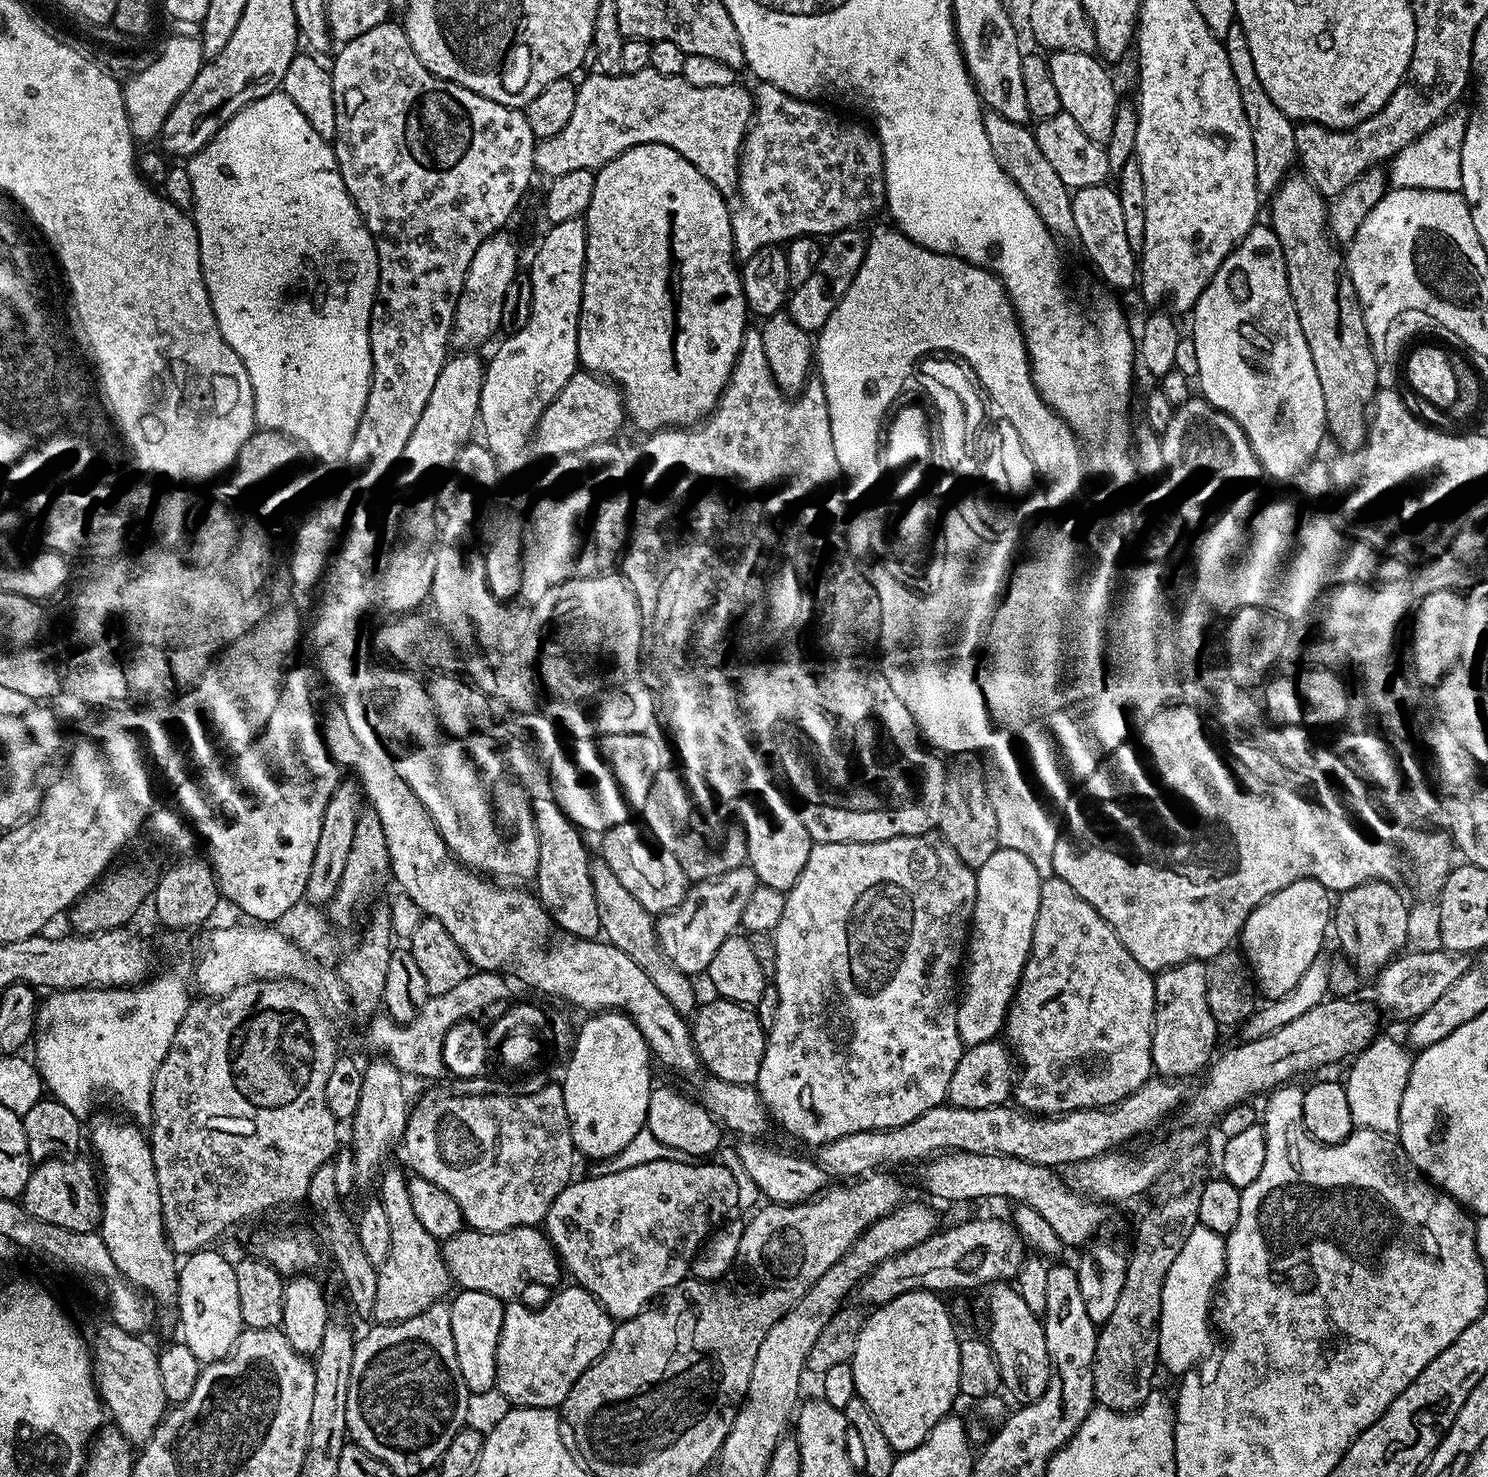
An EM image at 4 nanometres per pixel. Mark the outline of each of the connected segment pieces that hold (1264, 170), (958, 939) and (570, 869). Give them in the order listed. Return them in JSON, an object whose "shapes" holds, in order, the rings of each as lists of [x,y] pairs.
{"shapes":[[[[1237,22],[1222,37],[1224,49],[1230,58],[1230,70],[1234,70],[1234,82],[1238,82],[1238,94],[1242,94],[1242,106],[1246,110],[1246,118],[1250,122],[1250,134],[1254,138],[1254,178],[1261,194],[1271,194],[1279,188],[1280,183],[1290,175],[1297,163],[1294,146],[1294,130],[1296,124],[1274,102],[1270,102],[1270,94],[1262,90],[1262,82],[1258,82],[1258,70],[1254,70],[1254,57],[1250,55],[1250,42],[1246,42],[1246,34]]],[[[935,831],[925,832],[922,836],[899,836],[889,840],[870,842],[869,844],[813,843],[810,858],[806,858],[806,866],[802,866],[802,874],[798,874],[798,882],[794,882],[794,886],[788,889],[784,901],[786,902],[786,910],[782,910],[782,922],[778,922],[774,933],[776,942],[776,975],[774,983],[778,990],[778,1016],[774,1021],[774,1026],[767,1029],[762,1066],[758,1070],[758,1078],[754,1085],[756,1091],[760,1093],[762,1102],[768,1107],[769,1117],[775,1123],[777,1120],[794,1139],[801,1140],[804,1144],[819,1146],[821,1144],[830,1144],[838,1138],[849,1136],[855,1132],[875,1132],[881,1128],[906,1126],[910,1122],[914,1122],[914,1118],[926,1114],[926,1110],[941,1107],[948,1098],[950,1078],[954,1078],[954,1070],[958,1070],[958,1062],[966,1051],[966,1046],[960,1041],[960,1035],[958,1034],[958,1014],[956,1010],[958,1007],[958,977],[962,972],[962,961],[966,956],[966,945],[970,939],[972,915],[976,905],[976,872],[970,866],[966,866],[966,862],[962,862],[962,858],[958,858],[958,854],[954,854],[952,847],[944,841],[944,837]]],[[[537,795],[532,802],[532,817],[538,838],[538,866],[534,877],[535,891],[553,925],[572,938],[591,940],[601,935],[594,886],[590,882],[590,853],[584,849],[581,829],[560,809],[551,795]]]]}

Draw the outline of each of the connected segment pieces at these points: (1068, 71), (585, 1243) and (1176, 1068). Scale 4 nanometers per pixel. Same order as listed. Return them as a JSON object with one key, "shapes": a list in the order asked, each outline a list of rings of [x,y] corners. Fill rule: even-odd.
{"shapes":[[[[1062,50],[1061,52],[1051,53],[1047,57],[1047,61],[1050,74],[1054,78],[1054,87],[1058,90],[1058,98],[1060,99],[1060,106],[1063,112],[1070,114],[1070,118],[1074,118],[1074,122],[1078,122],[1078,127],[1086,133],[1086,138],[1106,145],[1113,133],[1115,112],[1118,105],[1116,84],[1112,81],[1111,74],[1104,69],[1107,67],[1090,52]]],[[[664,1161],[646,1162],[642,1166],[630,1166],[619,1170],[611,1170],[605,1176],[592,1176],[589,1180],[573,1179],[554,1198],[550,1210],[544,1215],[542,1221],[543,1231],[546,1233],[548,1241],[556,1249],[556,1255],[560,1257],[560,1263],[563,1271],[573,1276],[575,1283],[581,1288],[585,1288],[590,1295],[597,1300],[600,1305],[607,1310],[613,1321],[619,1322],[634,1318],[649,1307],[650,1302],[657,1296],[663,1297],[668,1289],[676,1284],[682,1283],[689,1275],[692,1267],[692,1261],[695,1260],[697,1252],[700,1251],[705,1240],[710,1233],[721,1223],[722,1218],[727,1212],[736,1212],[738,1204],[738,1185],[734,1174],[726,1169],[719,1162],[677,1162],[675,1164],[665,1165]]],[[[1187,960],[1185,964],[1179,964],[1173,968],[1167,968],[1164,972],[1159,973],[1155,977],[1156,981],[1156,1020],[1152,1023],[1152,1067],[1161,1077],[1171,1078],[1177,1082],[1183,1081],[1183,1076],[1192,1076],[1195,1072],[1203,1073],[1209,1067],[1210,1061],[1213,1059],[1214,1051],[1212,1047],[1216,1044],[1216,1031],[1218,1025],[1214,1014],[1210,1014],[1210,1002],[1206,1002],[1206,970],[1207,963],[1203,960]]]]}

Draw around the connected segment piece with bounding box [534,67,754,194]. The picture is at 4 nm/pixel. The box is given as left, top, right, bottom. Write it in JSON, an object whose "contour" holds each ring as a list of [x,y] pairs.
{"contour":[[[650,67],[643,68],[637,72],[626,72],[618,76],[591,75],[586,77],[584,81],[582,79],[579,81],[578,102],[574,102],[574,115],[570,117],[568,125],[560,133],[554,134],[554,138],[546,138],[537,143],[534,162],[536,163],[536,172],[539,175],[542,174],[544,178],[551,178],[561,176],[562,174],[570,174],[570,170],[586,170],[587,168],[599,170],[614,158],[618,158],[618,154],[622,154],[634,146],[661,144],[662,146],[670,146],[674,150],[678,150],[678,154],[682,154],[682,158],[690,161],[719,192],[731,194],[731,192],[735,193],[737,191],[740,183],[740,150],[744,146],[744,135],[748,133],[748,125],[752,123],[754,115],[753,93],[749,89],[747,92],[742,86],[743,83],[737,82],[730,86],[694,86],[690,82],[686,82],[683,75],[667,77],[666,74],[660,74]]]}

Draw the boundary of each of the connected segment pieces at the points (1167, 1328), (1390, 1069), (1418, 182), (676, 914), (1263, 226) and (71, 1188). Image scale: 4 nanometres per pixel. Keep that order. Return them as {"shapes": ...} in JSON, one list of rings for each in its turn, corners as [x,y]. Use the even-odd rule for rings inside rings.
{"shapes":[[[[1197,1227],[1186,1238],[1182,1254],[1174,1258],[1170,1274],[1162,1286],[1162,1310],[1160,1311],[1159,1363],[1172,1372],[1191,1372],[1212,1352],[1214,1324],[1210,1319],[1210,1305],[1224,1279],[1225,1237],[1213,1236],[1210,1230]]],[[[1384,1034],[1376,1039],[1351,1061],[1352,1069],[1344,1084],[1346,1098],[1350,1102],[1350,1114],[1357,1129],[1370,1132],[1396,1134],[1400,1130],[1400,1107],[1402,1090],[1408,1085],[1408,1075],[1412,1069],[1413,1057],[1407,1056],[1405,1045]]],[[[1453,110],[1442,117],[1426,134],[1422,134],[1410,146],[1406,146],[1390,161],[1390,184],[1392,188],[1421,188],[1459,192],[1462,186],[1462,142],[1466,138],[1468,116]]],[[[747,866],[715,876],[713,880],[693,883],[680,905],[673,912],[665,912],[656,920],[656,939],[660,941],[660,949],[663,950],[664,955],[678,970],[682,970],[688,976],[696,978],[699,977],[699,972],[700,975],[707,973],[714,954],[718,954],[718,946],[722,946],[722,942],[726,942],[726,938],[733,936],[740,928],[742,910],[746,907],[750,894],[754,894],[757,883],[754,870]]],[[[1257,223],[1255,228],[1244,235],[1243,241],[1232,249],[1232,253],[1222,262],[1222,266],[1218,266],[1214,278],[1210,278],[1206,290],[1202,290],[1198,302],[1192,307],[1190,319],[1192,319],[1190,338],[1194,342],[1194,351],[1198,354],[1198,374],[1195,379],[1200,383],[1200,388],[1198,384],[1199,395],[1203,399],[1209,400],[1215,408],[1222,410],[1230,418],[1234,418],[1234,422],[1238,422],[1242,426],[1242,430],[1262,466],[1265,477],[1269,481],[1271,479],[1295,481],[1303,472],[1304,467],[1317,459],[1316,451],[1319,450],[1320,443],[1326,440],[1328,427],[1326,398],[1322,398],[1322,385],[1318,382],[1318,370],[1314,370],[1314,358],[1310,358],[1310,346],[1306,342],[1306,334],[1302,334],[1302,326],[1298,322],[1298,314],[1294,310],[1294,302],[1290,298],[1282,246],[1267,223]]],[[[53,1158],[37,1163],[29,1171],[22,1205],[34,1218],[53,1226],[75,1232],[97,1231],[102,1210],[97,1181],[88,1173],[86,1165],[71,1164],[70,1161],[68,1158]],[[48,1196],[56,1200],[48,1200]]]]}

